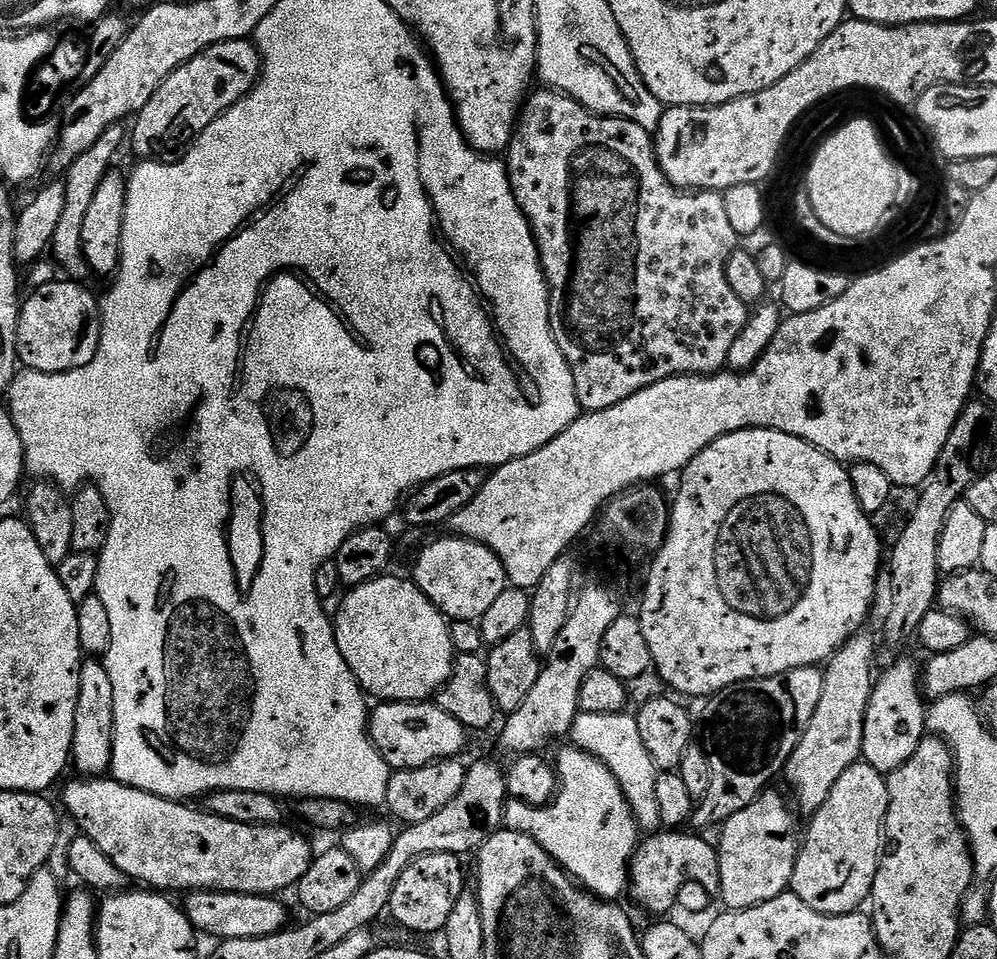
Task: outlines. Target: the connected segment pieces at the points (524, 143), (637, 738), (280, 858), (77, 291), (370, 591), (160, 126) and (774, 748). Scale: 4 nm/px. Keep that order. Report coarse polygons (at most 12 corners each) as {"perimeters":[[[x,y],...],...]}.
{"perimeters":[[[547,86],[506,167],[581,409],[712,376],[723,195]],[[580,712],[575,747],[614,774],[648,834],[661,831],[658,769],[635,715]],[[111,778],[64,808],[152,890],[295,889],[314,851]],[[57,278],[20,306],[16,359],[58,374],[94,362],[100,306]],[[411,579],[343,593],[338,650],[373,701],[428,702],[450,624]],[[251,39],[178,66],[136,113],[140,158],[183,149],[260,79]],[[824,668],[724,688],[704,708],[723,825],[779,777],[822,699]]]}

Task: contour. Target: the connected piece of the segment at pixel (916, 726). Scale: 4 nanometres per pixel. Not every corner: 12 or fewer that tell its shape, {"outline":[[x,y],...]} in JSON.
{"outline":[[912,664],[874,684],[863,763],[882,773],[910,760],[926,735]]}

